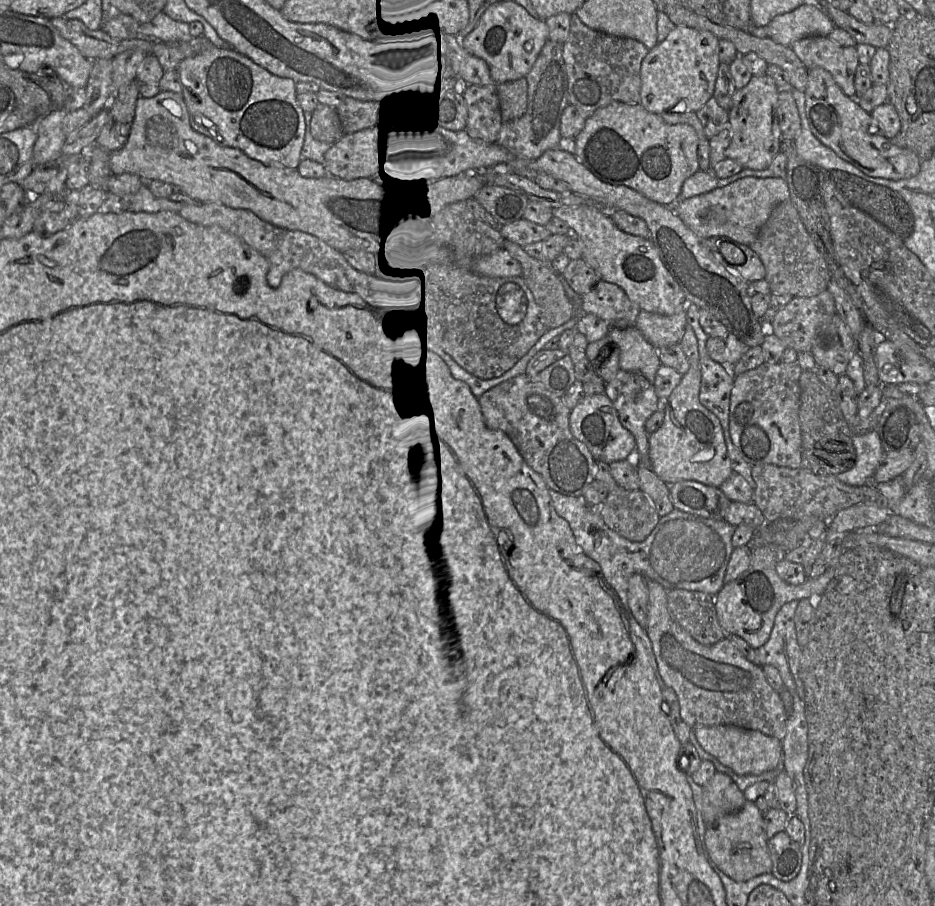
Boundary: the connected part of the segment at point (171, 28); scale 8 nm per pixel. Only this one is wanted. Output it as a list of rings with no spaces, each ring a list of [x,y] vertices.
[[[163,11],[151,21],[139,24],[138,36],[165,43],[188,42],[192,39],[189,24],[174,20]]]

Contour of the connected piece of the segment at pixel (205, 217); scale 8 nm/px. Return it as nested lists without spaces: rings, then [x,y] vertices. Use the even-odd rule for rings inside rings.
[[[217,202],[187,205],[178,213],[186,220],[199,225],[219,226],[235,234],[264,255],[270,265],[267,273],[267,283],[272,287],[277,287],[282,277],[289,271],[301,269],[313,274],[332,288],[356,293],[370,306],[374,306],[378,300],[378,292],[373,277],[368,273],[354,269],[341,252],[312,234],[274,226],[248,209],[231,208]]]

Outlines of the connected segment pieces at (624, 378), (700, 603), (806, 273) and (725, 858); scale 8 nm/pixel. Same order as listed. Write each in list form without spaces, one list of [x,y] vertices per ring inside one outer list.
[[[619,370],[615,378],[605,384],[604,394],[609,397],[617,410],[620,423],[636,440],[639,452],[639,465],[649,467],[649,434],[645,430],[647,419],[661,407],[653,385],[641,374]]]
[[[685,589],[666,591],[672,618],[697,642],[712,645],[725,637],[716,615],[715,596]]]
[[[790,199],[774,207],[756,239],[749,246],[765,267],[764,279],[769,284],[771,294],[814,297],[827,290],[832,278],[831,273]]]
[[[747,800],[738,812],[725,815],[706,826],[704,846],[709,859],[734,881],[745,882],[772,871],[763,814],[753,801]]]

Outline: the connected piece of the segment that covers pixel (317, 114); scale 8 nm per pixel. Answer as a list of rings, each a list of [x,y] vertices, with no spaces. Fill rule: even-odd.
[[[320,102],[311,113],[309,130],[314,139],[330,144],[344,134],[336,108]]]

